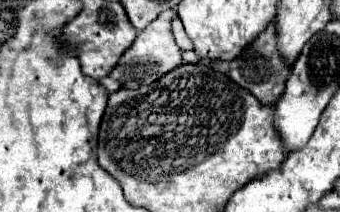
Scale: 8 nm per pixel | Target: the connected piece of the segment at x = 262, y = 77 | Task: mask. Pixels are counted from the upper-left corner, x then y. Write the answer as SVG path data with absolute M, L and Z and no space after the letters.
M272 25L248 49L244 49L236 61L212 61L212 69L228 75L234 83L248 89L260 101L260 105L276 103L276 97L280 97L280 91L284 91L284 81L290 73L290 69L284 69L284 61L280 61L280 55L276 53L276 29L272 29Z

